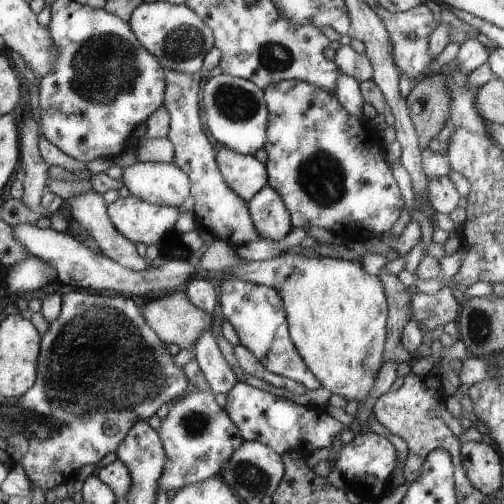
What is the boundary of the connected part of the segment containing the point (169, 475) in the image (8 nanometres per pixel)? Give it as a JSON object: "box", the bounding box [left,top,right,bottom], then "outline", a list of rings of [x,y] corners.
{"box":[158,386,244,495],"outline":[[[191,386],[191,389],[180,400],[176,400],[172,404],[168,415],[158,428],[160,429],[160,440],[163,442],[163,448],[167,454],[167,463],[164,465],[164,472],[162,478],[158,480],[158,484],[160,484],[159,489],[164,490],[169,495],[188,486],[188,484],[220,477],[231,454],[234,454],[234,450],[238,450],[238,447],[242,446],[244,440],[240,436],[240,429],[236,428],[236,425],[228,418],[226,409],[218,405],[214,396],[215,393],[202,392],[202,390],[196,390]]]}

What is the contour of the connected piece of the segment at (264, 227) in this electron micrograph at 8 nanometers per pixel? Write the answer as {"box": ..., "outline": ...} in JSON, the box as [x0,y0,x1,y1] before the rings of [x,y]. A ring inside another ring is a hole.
{"box":[247,183,292,242],"outline":[[[268,183],[247,203],[250,205],[252,224],[255,224],[261,239],[275,242],[292,232],[291,213],[280,193],[270,188]]]}

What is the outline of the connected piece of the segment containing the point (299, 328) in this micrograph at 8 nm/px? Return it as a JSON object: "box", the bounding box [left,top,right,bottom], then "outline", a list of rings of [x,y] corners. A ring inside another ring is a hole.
{"box":[222,252,390,404],"outline":[[[285,252],[266,261],[240,262],[223,270],[222,274],[270,286],[279,292],[286,309],[287,322],[292,324],[291,339],[296,340],[296,348],[304,352],[303,359],[312,364],[312,372],[316,372],[316,378],[326,390],[359,404],[370,396],[376,376],[379,376],[383,366],[390,305],[387,303],[383,281],[378,276],[366,272],[360,261],[342,260],[336,256],[301,256]]]}

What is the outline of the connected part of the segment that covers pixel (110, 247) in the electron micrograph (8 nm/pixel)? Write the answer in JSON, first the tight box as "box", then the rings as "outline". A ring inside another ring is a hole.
{"box":[67,192,149,272],"outline":[[[88,192],[88,194],[72,196],[67,201],[71,218],[86,228],[88,234],[97,241],[106,258],[134,272],[140,272],[149,266],[149,262],[136,251],[135,243],[116,230],[100,193]]]}

